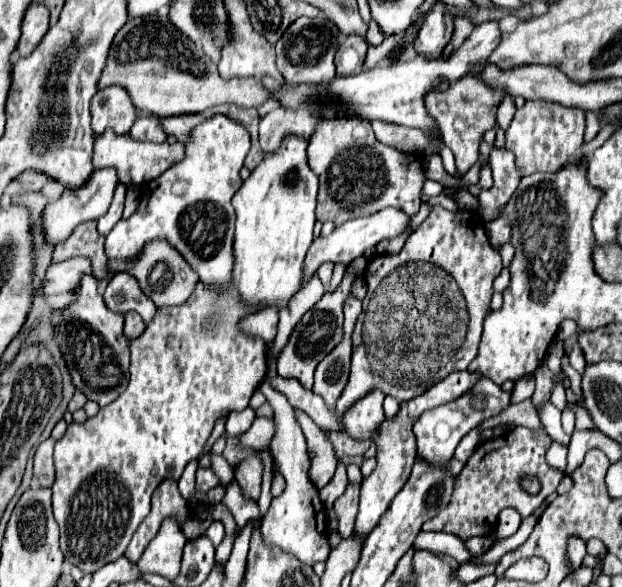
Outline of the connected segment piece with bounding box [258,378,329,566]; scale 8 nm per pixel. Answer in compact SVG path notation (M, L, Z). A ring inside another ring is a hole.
M267 378L259 385L258 389L266 396L267 402L273 406L277 416L277 436L271 442L271 454L279 464L279 472L287 480L287 488L281 496L273 498L269 512L263 518L261 534L263 542L269 546L279 546L283 552L293 554L297 560L301 560L307 566L313 566L317 562L325 562L329 554L329 542L327 542L327 528L325 528L325 510L319 500L319 490L309 478L309 458L307 458L307 444L305 436L301 432L301 426L297 424L293 408L289 408L289 402L271 387Z

